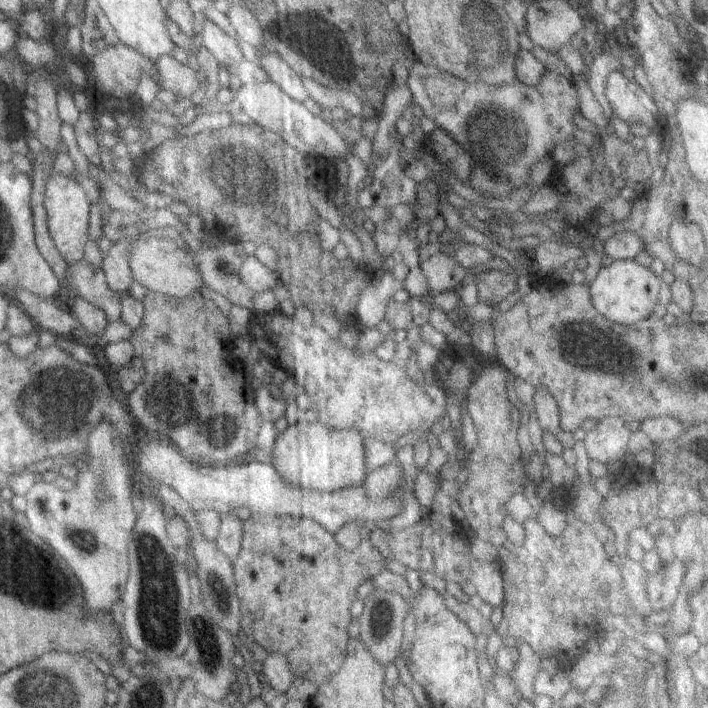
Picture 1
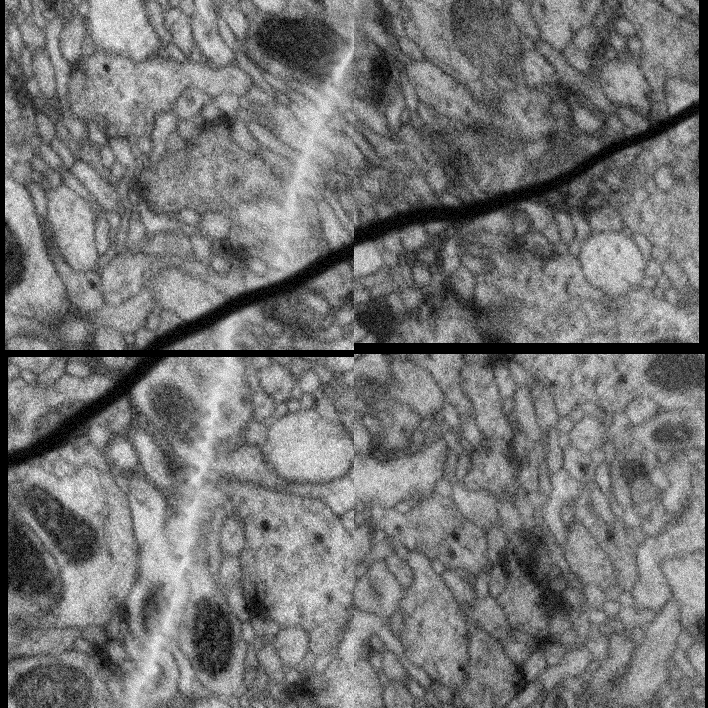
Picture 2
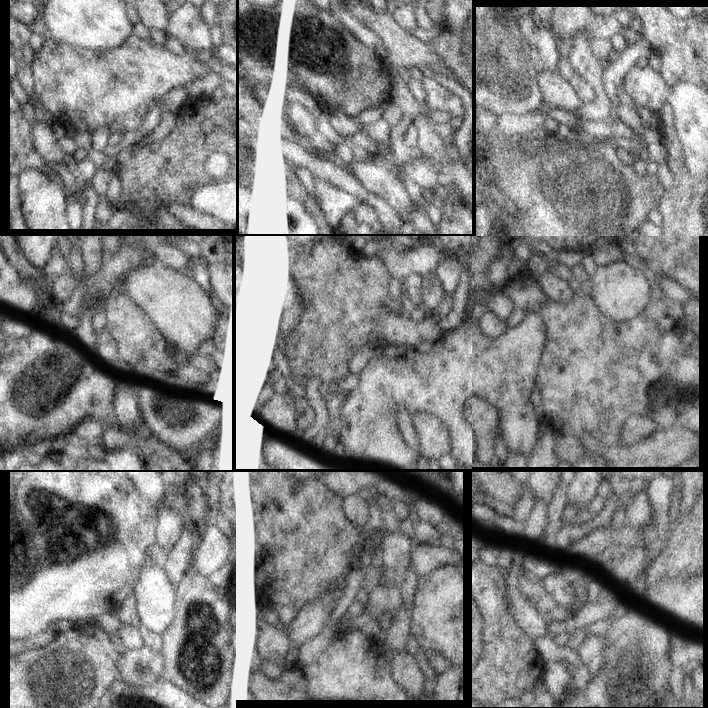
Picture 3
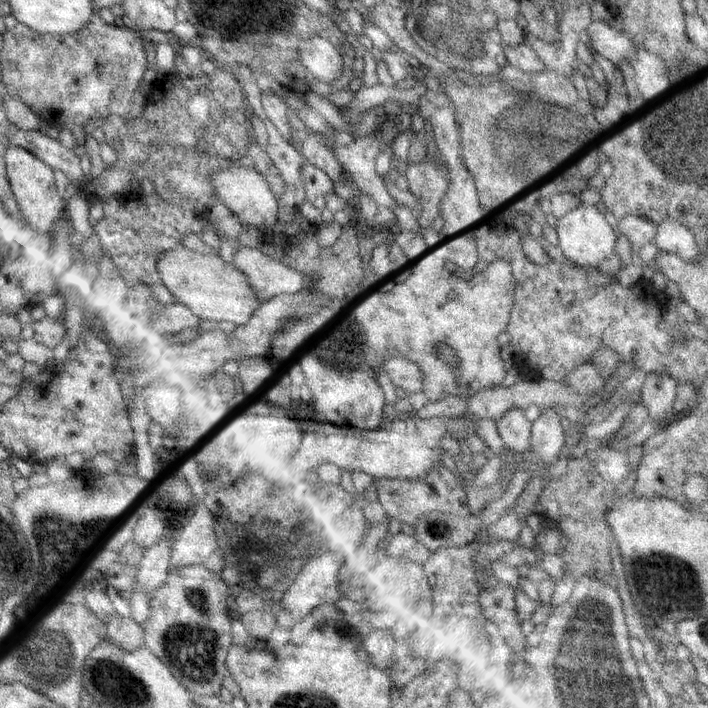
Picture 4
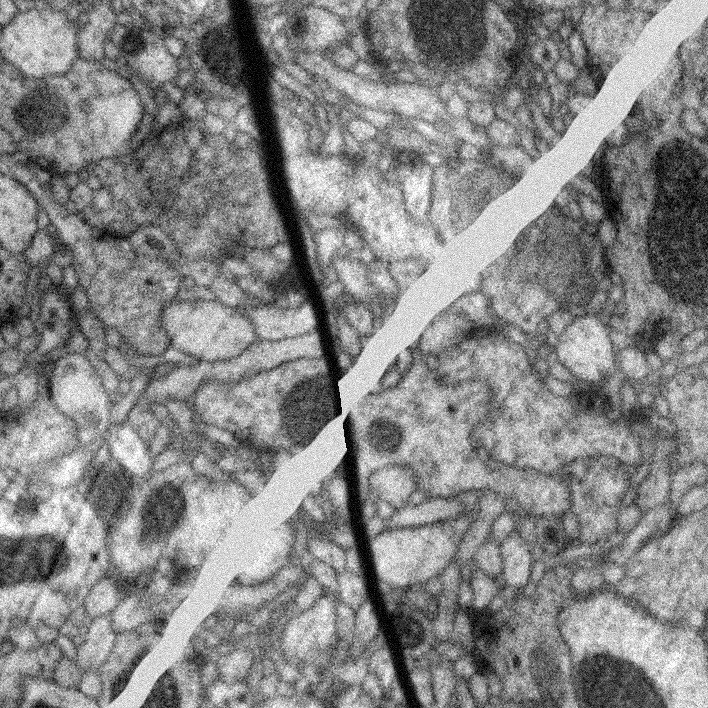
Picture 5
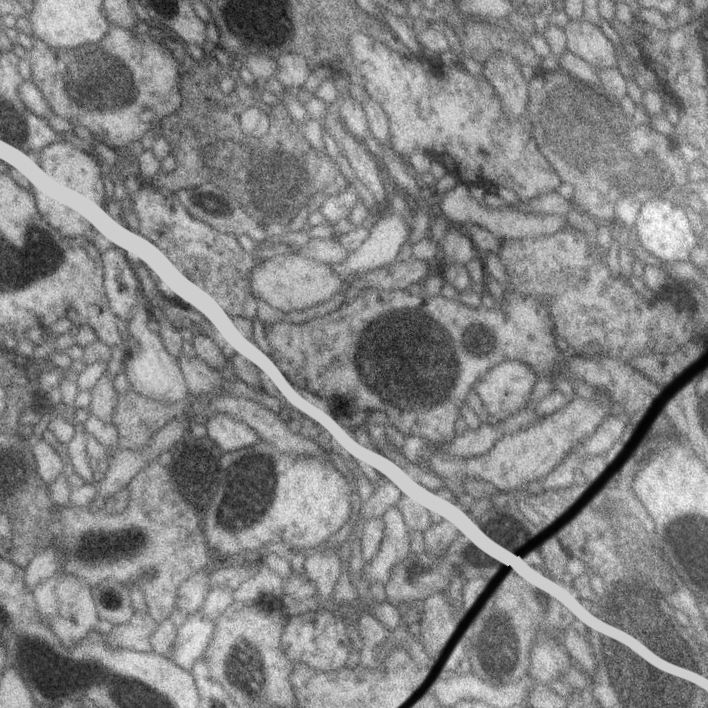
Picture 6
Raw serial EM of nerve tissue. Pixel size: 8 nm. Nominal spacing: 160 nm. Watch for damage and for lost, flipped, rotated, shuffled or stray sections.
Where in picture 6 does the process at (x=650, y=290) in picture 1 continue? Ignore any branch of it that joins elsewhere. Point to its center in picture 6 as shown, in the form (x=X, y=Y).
(x=663, y=228)

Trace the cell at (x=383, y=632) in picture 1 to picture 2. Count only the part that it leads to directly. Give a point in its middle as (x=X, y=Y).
(x=378, y=593)

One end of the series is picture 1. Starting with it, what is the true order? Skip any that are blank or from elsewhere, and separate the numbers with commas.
1, 2, 3, 4, 5, 6

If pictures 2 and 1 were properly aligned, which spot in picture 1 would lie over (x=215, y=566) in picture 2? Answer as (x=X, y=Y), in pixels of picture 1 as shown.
(x=210, y=580)

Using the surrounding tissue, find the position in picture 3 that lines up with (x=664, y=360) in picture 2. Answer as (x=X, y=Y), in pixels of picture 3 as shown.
(x=670, y=380)

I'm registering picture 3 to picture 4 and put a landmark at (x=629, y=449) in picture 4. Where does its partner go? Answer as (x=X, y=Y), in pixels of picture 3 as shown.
(x=661, y=509)

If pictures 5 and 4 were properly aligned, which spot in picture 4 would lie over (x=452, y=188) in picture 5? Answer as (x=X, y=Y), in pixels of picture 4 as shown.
(x=485, y=121)

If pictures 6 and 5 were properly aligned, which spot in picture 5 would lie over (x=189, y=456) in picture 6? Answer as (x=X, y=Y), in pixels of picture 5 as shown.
(x=98, y=476)

